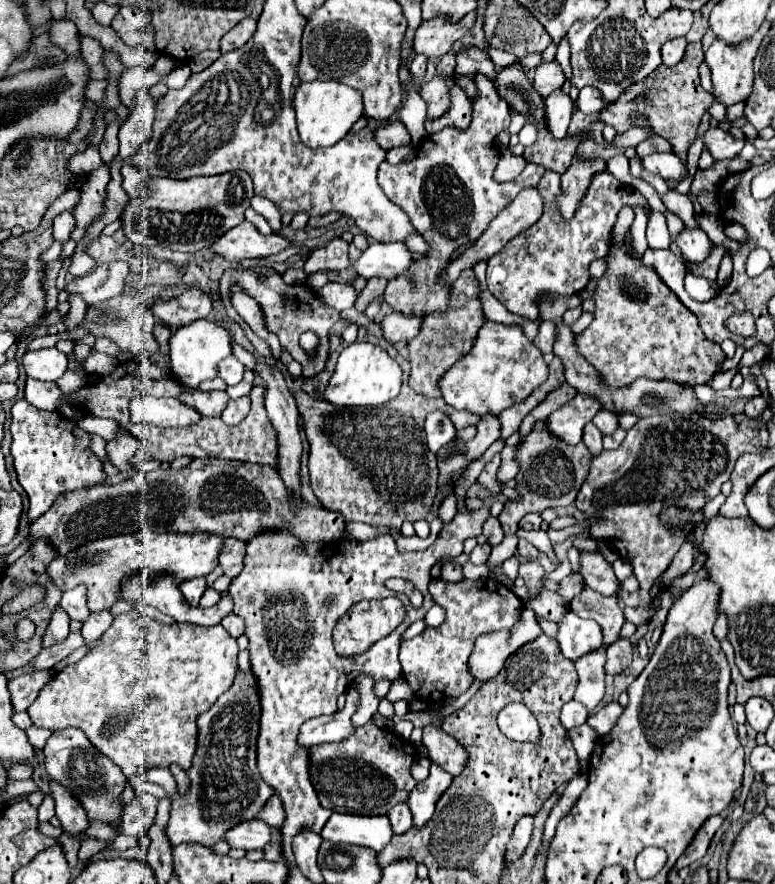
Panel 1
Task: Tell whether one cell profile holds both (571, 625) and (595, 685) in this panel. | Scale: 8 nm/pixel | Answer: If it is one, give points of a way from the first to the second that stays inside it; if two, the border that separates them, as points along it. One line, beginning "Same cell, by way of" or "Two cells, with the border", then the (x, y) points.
Two cells, with the border (575, 662), (577, 659), (584, 657), (586, 654), (594, 653), (597, 652), (599, 649), (604, 648)

